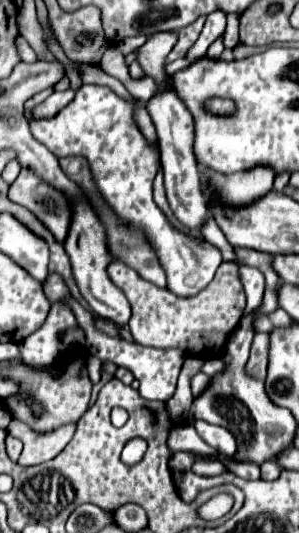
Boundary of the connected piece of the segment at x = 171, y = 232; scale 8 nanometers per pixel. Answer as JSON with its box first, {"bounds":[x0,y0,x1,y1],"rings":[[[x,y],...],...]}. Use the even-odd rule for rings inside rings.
{"bounds":[25,84,223,296],"rings":[[[83,84],[75,98],[53,118],[33,118],[31,110],[25,110],[25,118],[35,140],[45,144],[57,158],[87,158],[93,180],[105,202],[123,222],[137,226],[157,254],[167,272],[167,288],[177,296],[195,296],[213,280],[215,270],[223,262],[221,250],[203,238],[193,238],[173,228],[167,216],[157,208],[153,200],[153,180],[161,168],[161,152],[159,142],[151,144],[139,130],[135,122],[137,106],[141,106],[141,100],[125,100],[109,86]]]}

